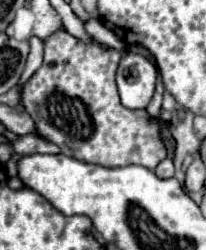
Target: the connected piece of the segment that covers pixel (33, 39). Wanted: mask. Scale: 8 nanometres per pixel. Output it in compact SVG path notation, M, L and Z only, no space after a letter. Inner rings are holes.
M30 36L28 42L30 42L30 56L28 56L26 70L24 70L24 74L22 74L20 84L24 84L24 82L40 68L40 64L42 64L42 40L40 40L38 36Z

